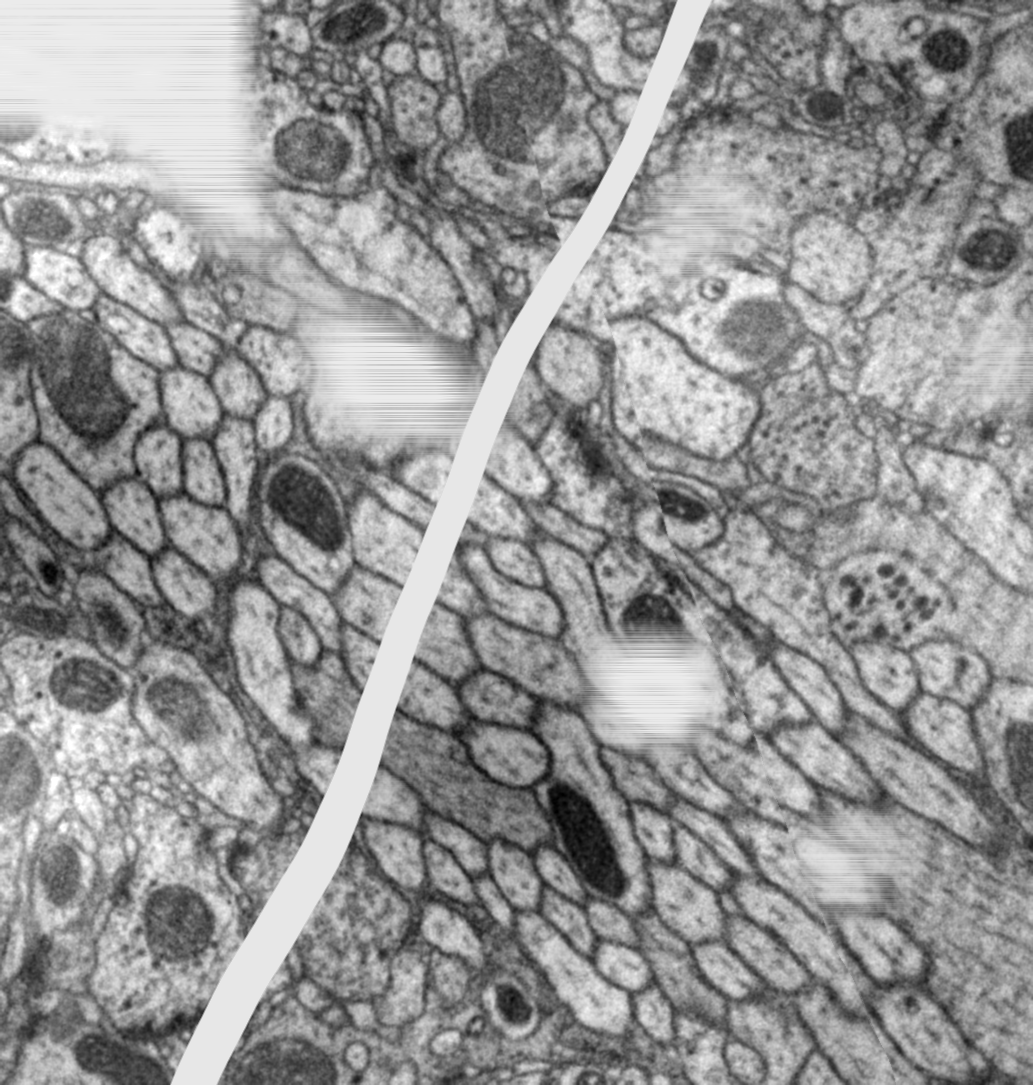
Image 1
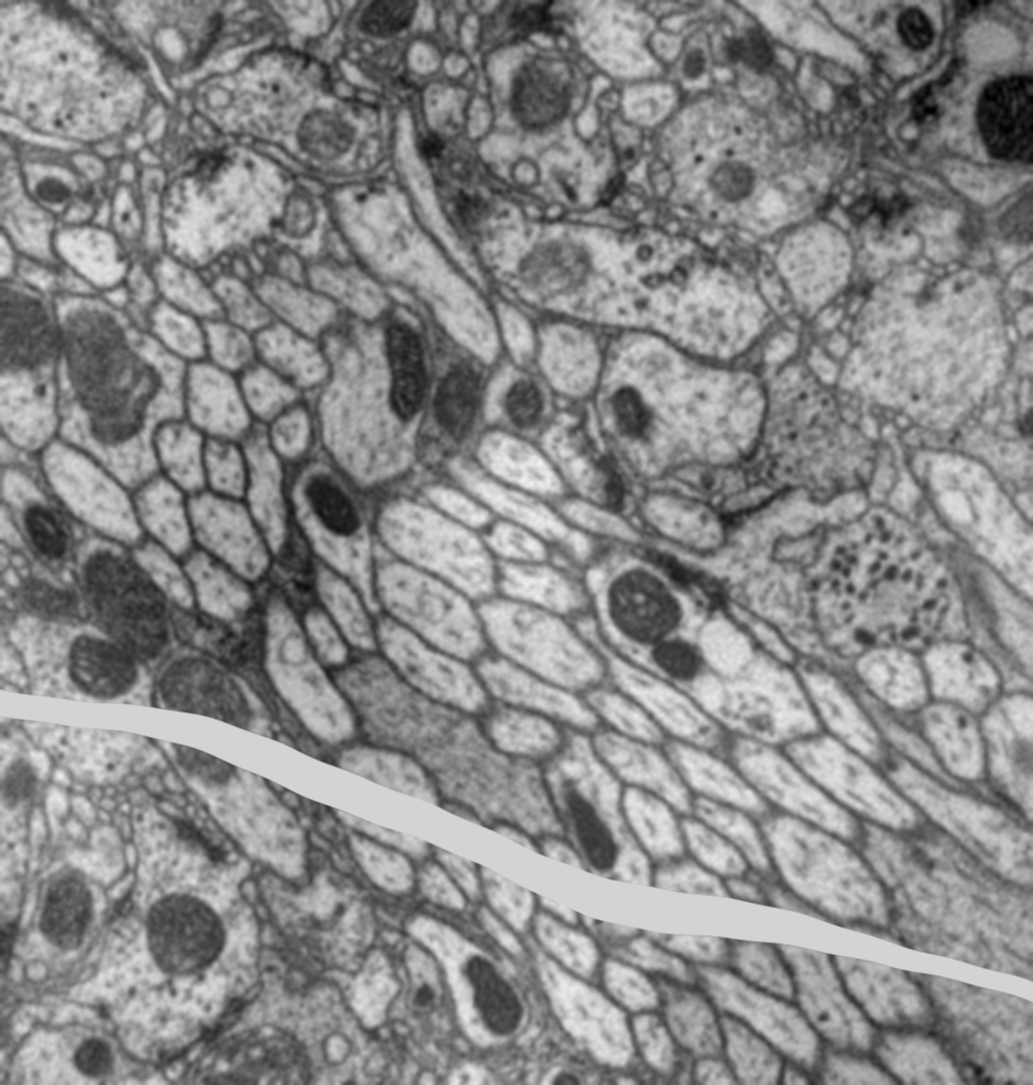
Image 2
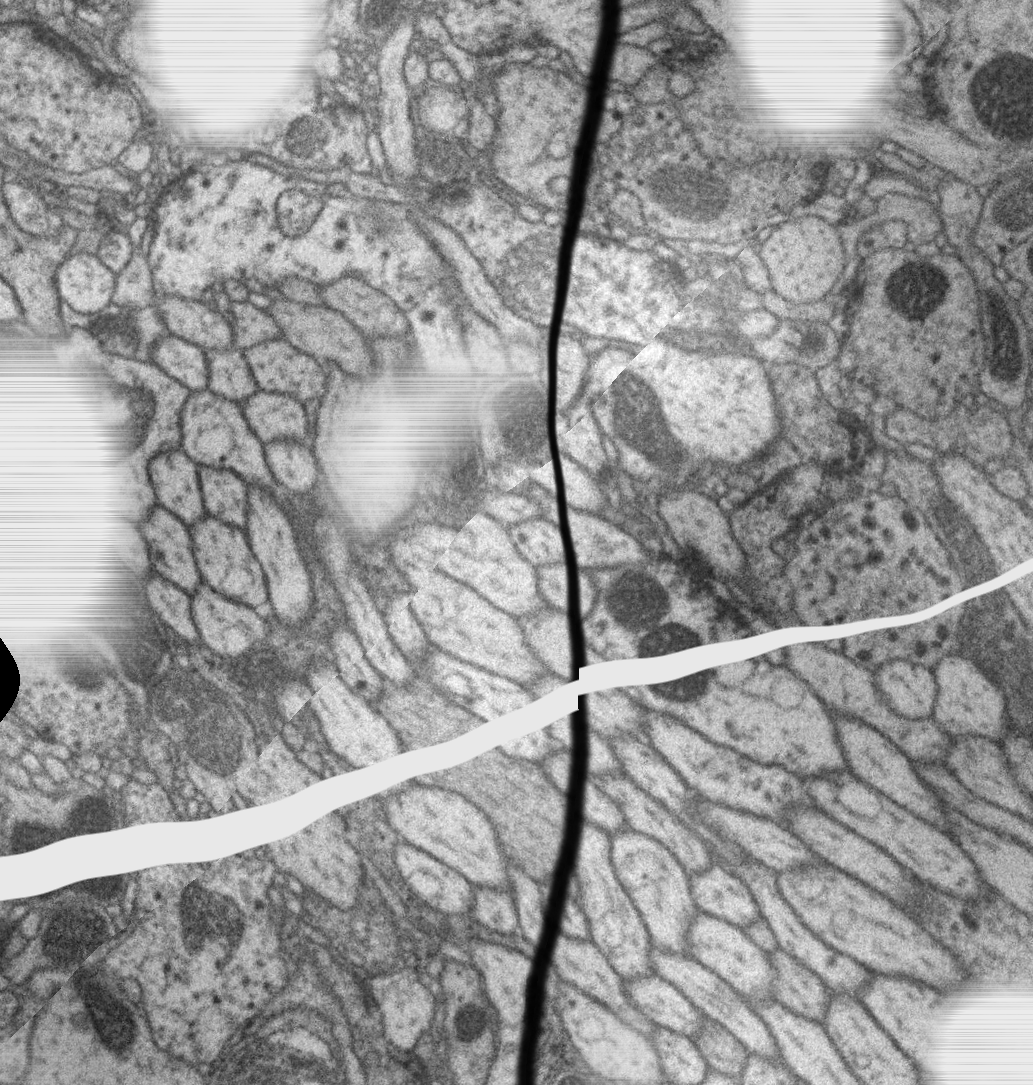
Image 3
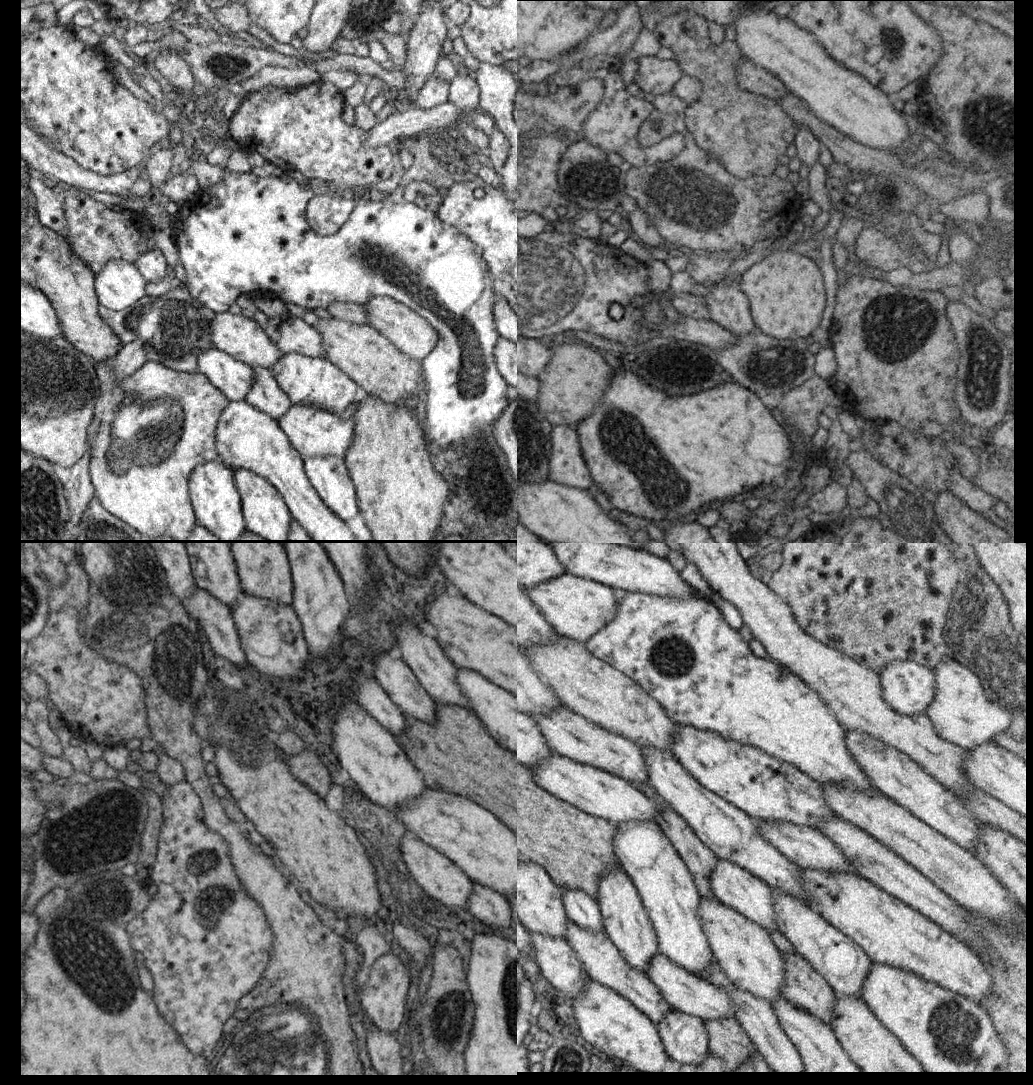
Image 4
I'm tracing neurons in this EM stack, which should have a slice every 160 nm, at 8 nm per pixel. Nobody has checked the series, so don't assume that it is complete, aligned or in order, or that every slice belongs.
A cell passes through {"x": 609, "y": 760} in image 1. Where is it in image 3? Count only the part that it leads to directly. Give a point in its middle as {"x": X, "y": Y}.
{"x": 647, "y": 816}

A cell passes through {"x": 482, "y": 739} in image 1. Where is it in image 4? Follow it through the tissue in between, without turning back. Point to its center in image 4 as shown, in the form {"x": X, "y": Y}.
{"x": 600, "y": 794}

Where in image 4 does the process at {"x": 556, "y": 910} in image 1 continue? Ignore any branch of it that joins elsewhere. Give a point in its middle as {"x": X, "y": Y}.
{"x": 600, "y": 959}

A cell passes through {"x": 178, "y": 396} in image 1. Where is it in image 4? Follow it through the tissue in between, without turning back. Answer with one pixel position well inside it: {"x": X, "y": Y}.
{"x": 249, "y": 439}

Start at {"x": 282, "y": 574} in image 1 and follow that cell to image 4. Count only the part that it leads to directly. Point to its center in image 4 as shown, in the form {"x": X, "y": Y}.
{"x": 391, "y": 673}

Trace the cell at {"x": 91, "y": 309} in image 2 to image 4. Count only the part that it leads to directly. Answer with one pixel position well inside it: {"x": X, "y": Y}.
{"x": 150, "y": 432}

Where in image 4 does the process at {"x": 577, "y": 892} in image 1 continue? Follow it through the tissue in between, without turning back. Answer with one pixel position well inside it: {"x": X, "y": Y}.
{"x": 580, "y": 908}

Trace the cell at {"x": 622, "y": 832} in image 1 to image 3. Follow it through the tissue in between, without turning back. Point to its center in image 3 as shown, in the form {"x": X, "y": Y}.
{"x": 616, "y": 930}

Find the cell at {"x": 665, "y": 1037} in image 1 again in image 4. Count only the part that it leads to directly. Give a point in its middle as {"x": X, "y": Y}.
{"x": 685, "y": 1040}

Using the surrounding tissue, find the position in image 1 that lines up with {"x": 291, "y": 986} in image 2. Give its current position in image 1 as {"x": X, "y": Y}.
{"x": 318, "y": 996}

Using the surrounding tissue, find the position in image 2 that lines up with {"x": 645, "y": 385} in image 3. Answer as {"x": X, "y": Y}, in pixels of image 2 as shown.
{"x": 648, "y": 403}

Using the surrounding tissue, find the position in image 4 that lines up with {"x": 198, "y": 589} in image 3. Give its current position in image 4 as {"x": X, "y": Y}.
{"x": 225, "y": 580}

